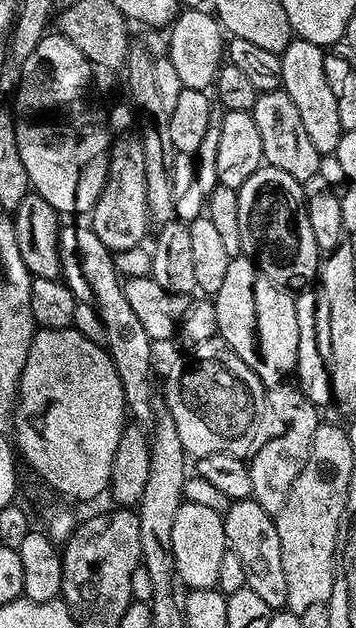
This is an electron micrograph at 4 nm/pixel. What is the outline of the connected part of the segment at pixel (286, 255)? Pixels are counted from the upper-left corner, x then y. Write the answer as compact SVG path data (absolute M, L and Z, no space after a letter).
M263 164L237 190L237 223L242 257L250 258L273 284L292 292L316 281L321 251L309 220L304 183L293 180L281 168Z

